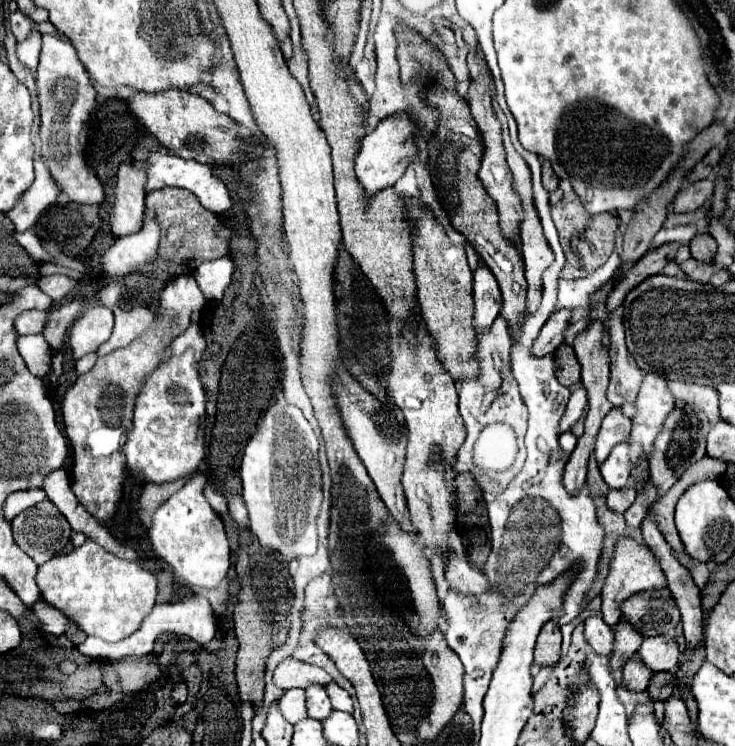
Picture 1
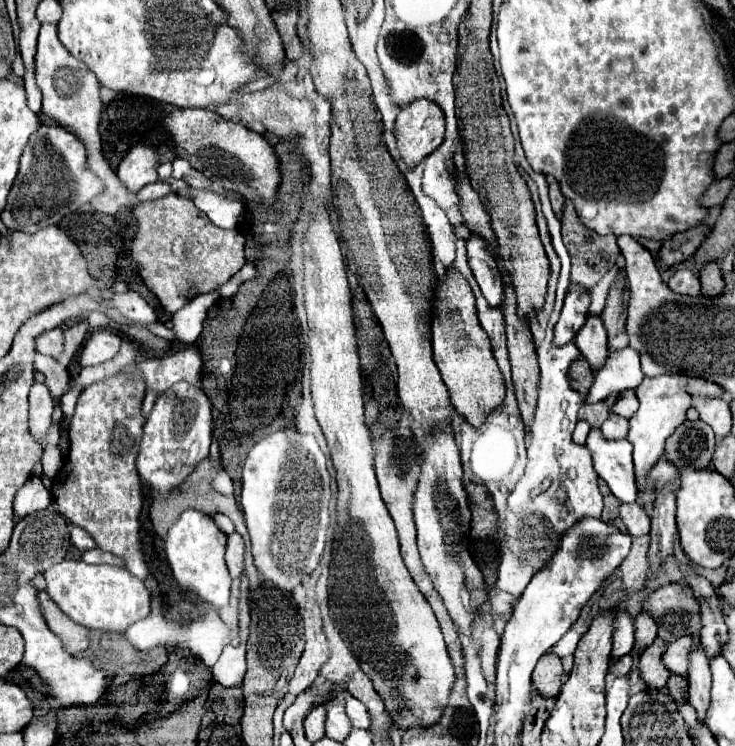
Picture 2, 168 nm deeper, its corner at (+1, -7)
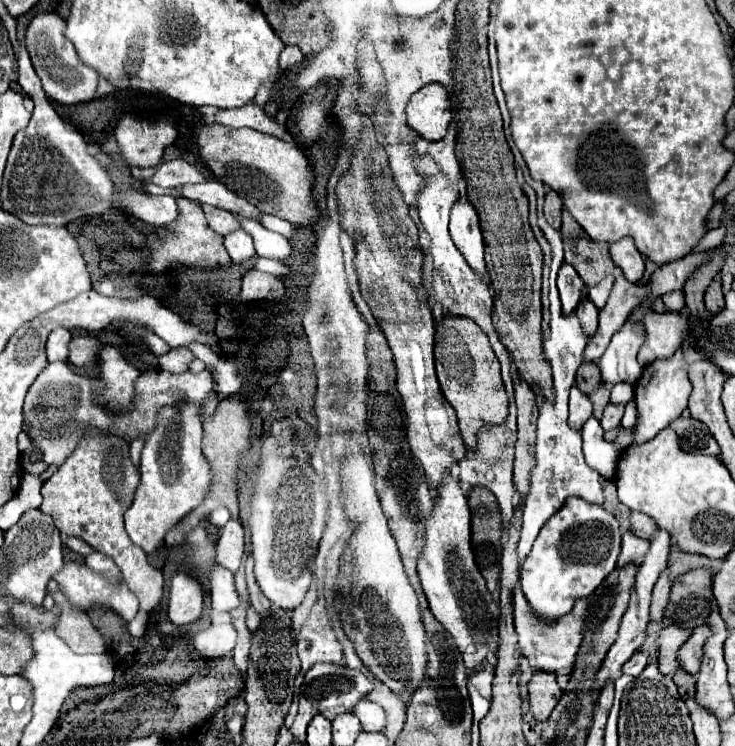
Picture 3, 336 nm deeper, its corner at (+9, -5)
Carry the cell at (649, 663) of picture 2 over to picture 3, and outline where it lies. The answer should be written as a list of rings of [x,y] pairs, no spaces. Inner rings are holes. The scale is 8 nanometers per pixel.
[[[670,625],[660,631],[658,637],[658,655],[660,655],[660,671],[666,675],[674,675],[678,665],[678,649],[682,641],[690,637],[690,629],[682,629],[678,625]]]

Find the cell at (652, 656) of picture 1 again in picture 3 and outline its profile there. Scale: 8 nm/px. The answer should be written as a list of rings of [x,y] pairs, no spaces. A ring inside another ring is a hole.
[[[702,625],[702,627],[696,627],[692,631],[692,637],[682,645],[680,653],[678,653],[678,659],[680,659],[680,667],[692,675],[698,673],[700,669],[700,661],[702,661],[702,649],[704,649],[704,643],[708,641],[712,629],[708,625]]]

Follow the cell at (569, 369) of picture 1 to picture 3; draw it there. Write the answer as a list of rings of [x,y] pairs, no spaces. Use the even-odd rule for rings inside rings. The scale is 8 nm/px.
[[[582,363],[580,365],[580,369],[576,371],[576,387],[586,395],[594,393],[598,387],[602,387],[602,379],[600,379],[596,363]]]

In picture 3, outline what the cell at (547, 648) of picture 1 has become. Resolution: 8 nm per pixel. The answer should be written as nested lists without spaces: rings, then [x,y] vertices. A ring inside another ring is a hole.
[[[536,673],[530,683],[528,683],[528,691],[530,691],[530,711],[534,715],[536,721],[546,721],[554,709],[554,705],[558,705],[560,697],[562,697],[562,689],[556,683],[556,677],[552,673]]]

